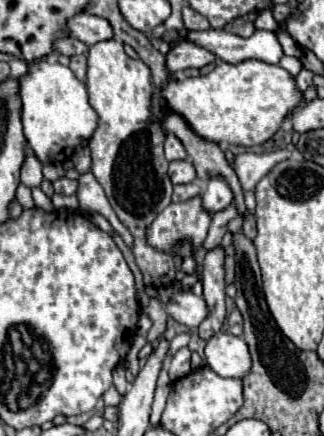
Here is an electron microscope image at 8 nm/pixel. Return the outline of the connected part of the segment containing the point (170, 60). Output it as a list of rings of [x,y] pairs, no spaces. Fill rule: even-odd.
[[[182,38],[166,54],[166,68],[168,68],[168,72],[176,74],[186,68],[202,68],[202,66],[210,64],[214,58],[216,56],[212,52],[208,52],[206,48]]]

